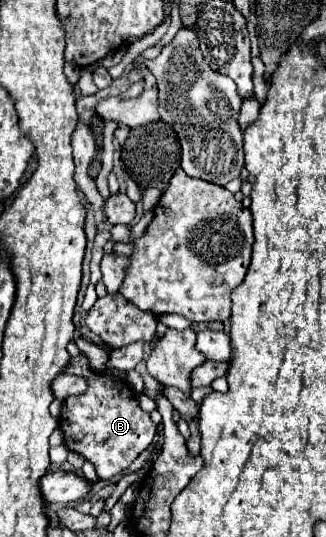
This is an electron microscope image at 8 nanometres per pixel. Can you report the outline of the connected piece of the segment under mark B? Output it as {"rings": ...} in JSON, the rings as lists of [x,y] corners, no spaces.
{"rings":[[[85,356],[69,358],[65,374],[77,374],[87,378],[87,390],[81,396],[71,396],[63,402],[59,426],[63,432],[65,446],[89,460],[101,480],[121,474],[145,448],[151,446],[157,426],[150,415],[143,412],[139,402],[125,380],[117,380],[109,374],[99,374],[89,366]]]}

